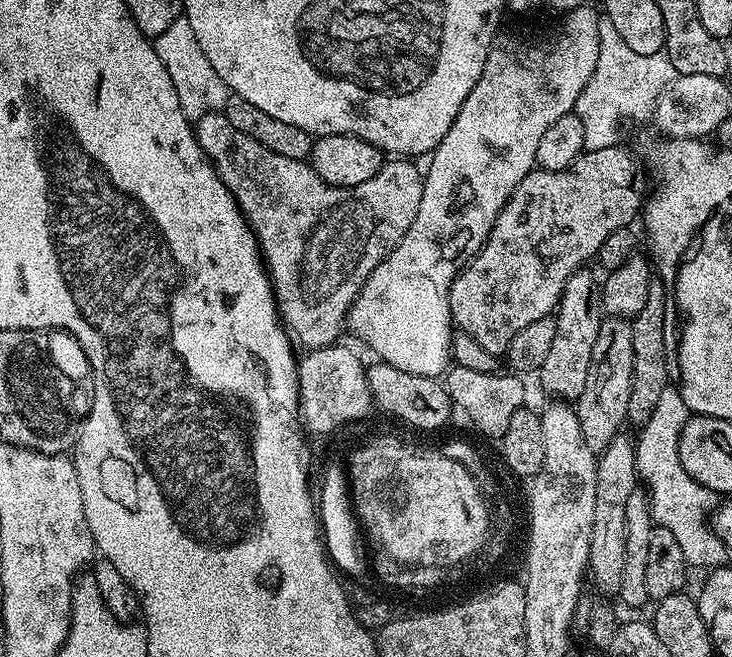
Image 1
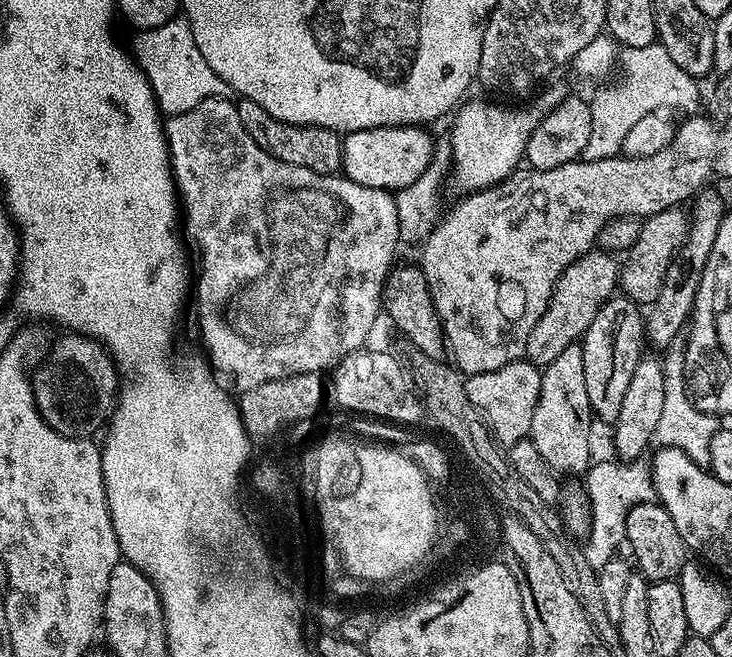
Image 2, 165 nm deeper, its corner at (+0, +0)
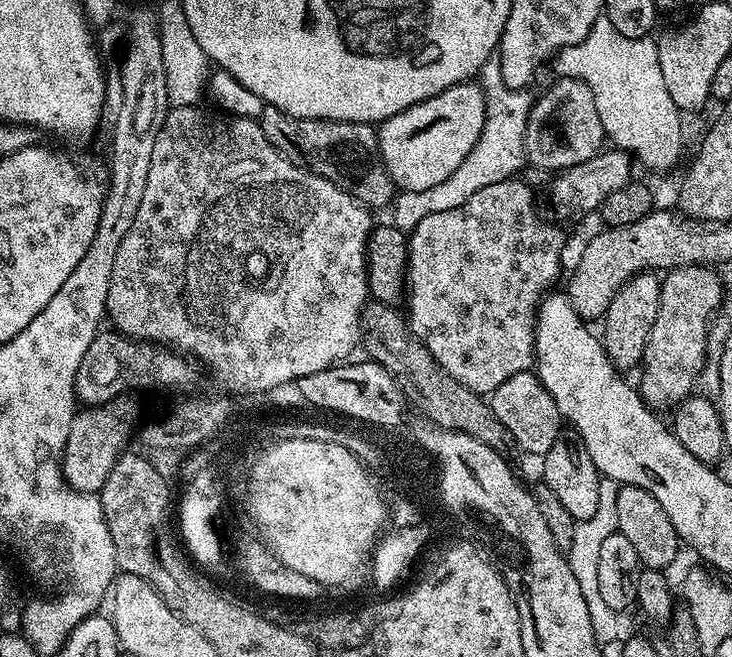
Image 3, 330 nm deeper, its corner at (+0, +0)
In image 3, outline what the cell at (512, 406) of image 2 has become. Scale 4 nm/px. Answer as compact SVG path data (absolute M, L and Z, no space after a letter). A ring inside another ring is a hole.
M529 370L514 374L514 378L506 378L498 390L490 393L492 412L506 426L506 430L512 435L513 445L536 458L543 458L554 446L554 442L561 439L560 424L562 417L558 406L554 406L554 398L550 398L550 390L542 386L540 377L535 371Z

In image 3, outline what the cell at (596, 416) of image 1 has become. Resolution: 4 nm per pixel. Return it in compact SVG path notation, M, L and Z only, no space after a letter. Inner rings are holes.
M645 270L638 273L637 276L632 276L620 287L618 294L610 302L608 313L602 317L604 352L616 367L616 371L621 374L628 374L635 364L637 367L644 359L646 338L650 338L654 318L658 318L660 281L661 277L652 270Z

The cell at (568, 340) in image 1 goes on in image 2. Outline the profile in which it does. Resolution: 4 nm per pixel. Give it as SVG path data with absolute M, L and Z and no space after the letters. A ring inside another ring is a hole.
M574 343L562 350L562 354L554 358L554 362L543 365L530 439L554 473L584 474L594 460L592 424L594 425L594 417L590 398L586 395L586 366L582 366L582 347L579 343Z

